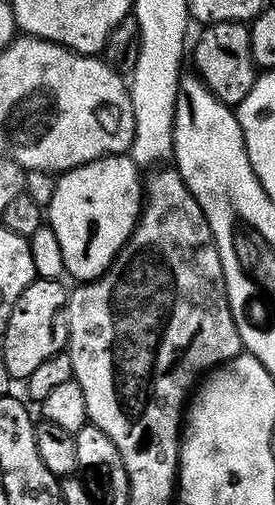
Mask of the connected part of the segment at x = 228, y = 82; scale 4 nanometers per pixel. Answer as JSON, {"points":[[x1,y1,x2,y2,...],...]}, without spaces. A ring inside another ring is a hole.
{"points":[[220,21,214,25,204,26,200,30,201,38,197,46,192,46,193,65,202,81,210,91,225,105,240,107,243,99,257,82,259,70,253,62,251,55,251,39,249,38,249,25,243,21]]}

